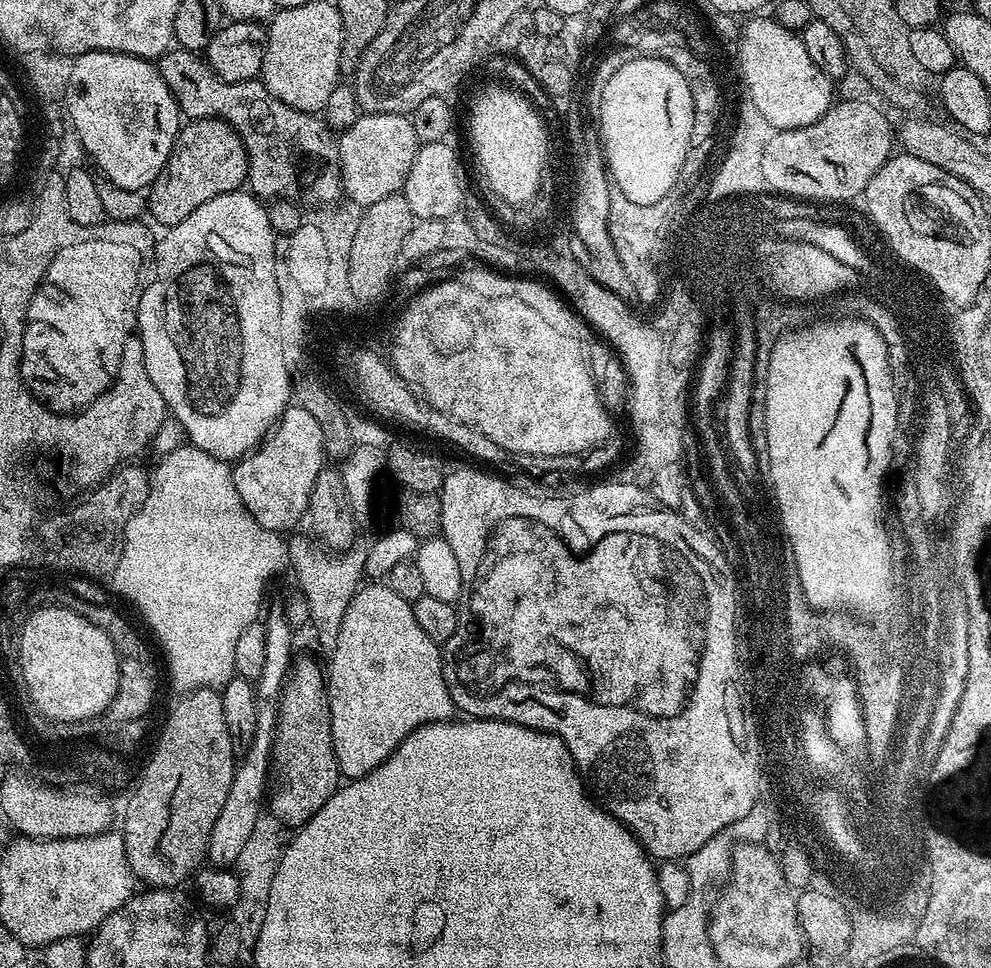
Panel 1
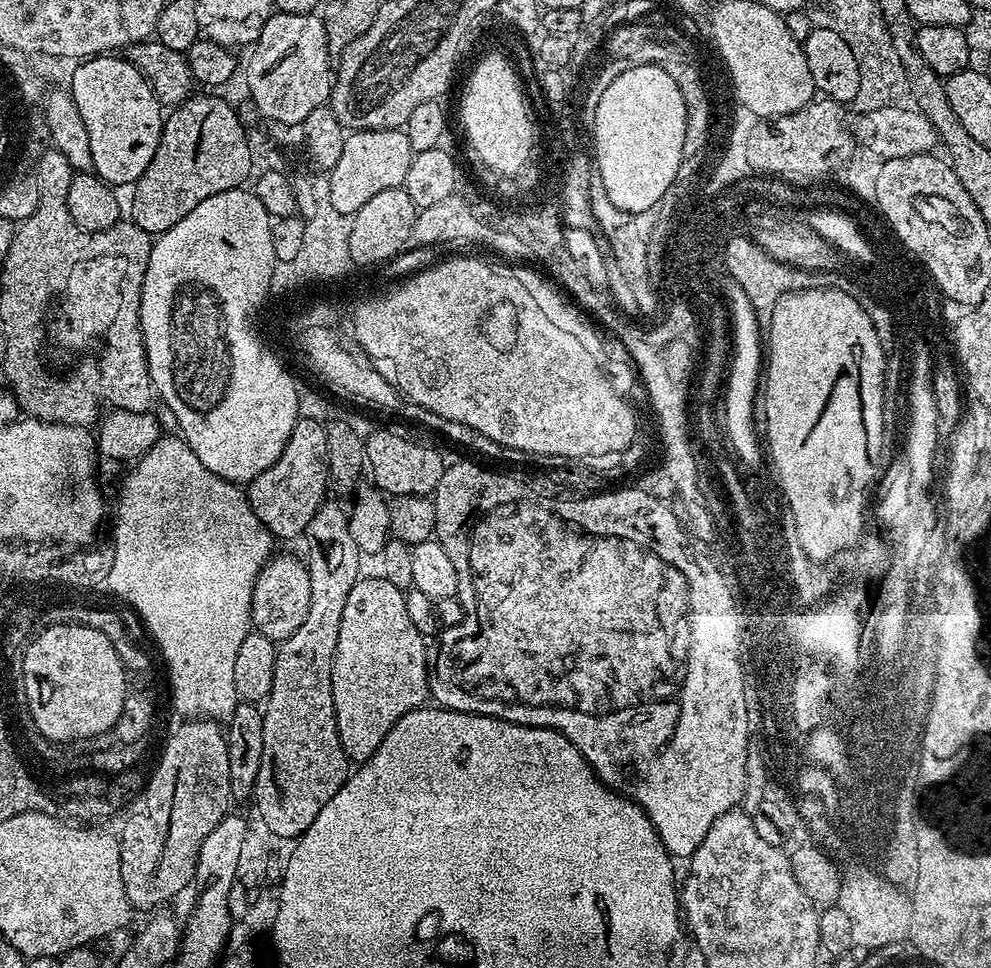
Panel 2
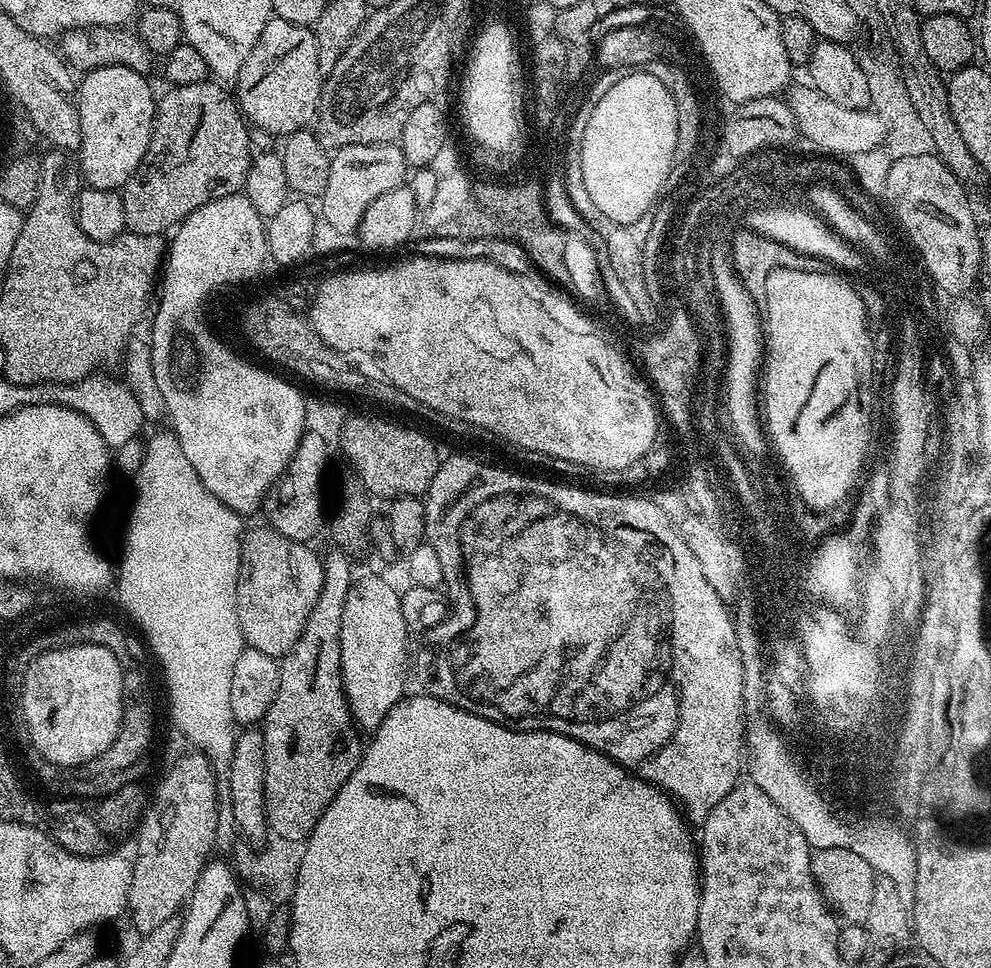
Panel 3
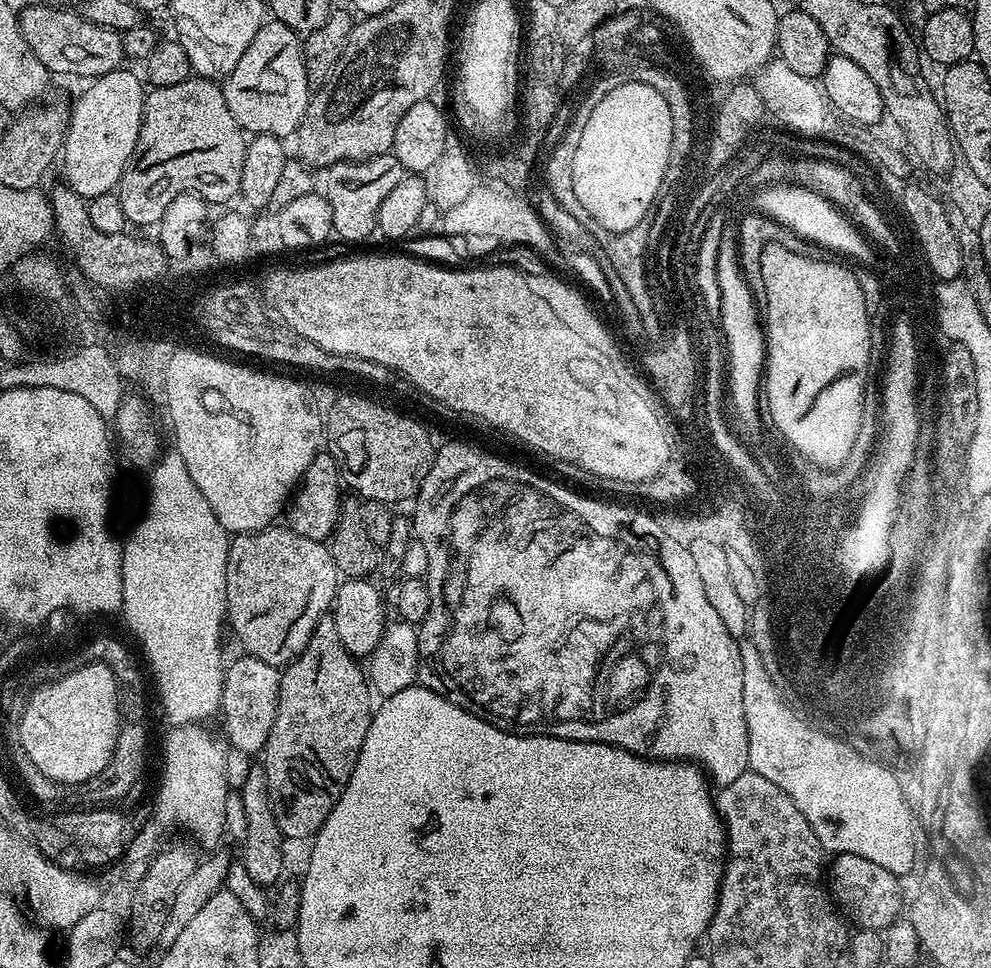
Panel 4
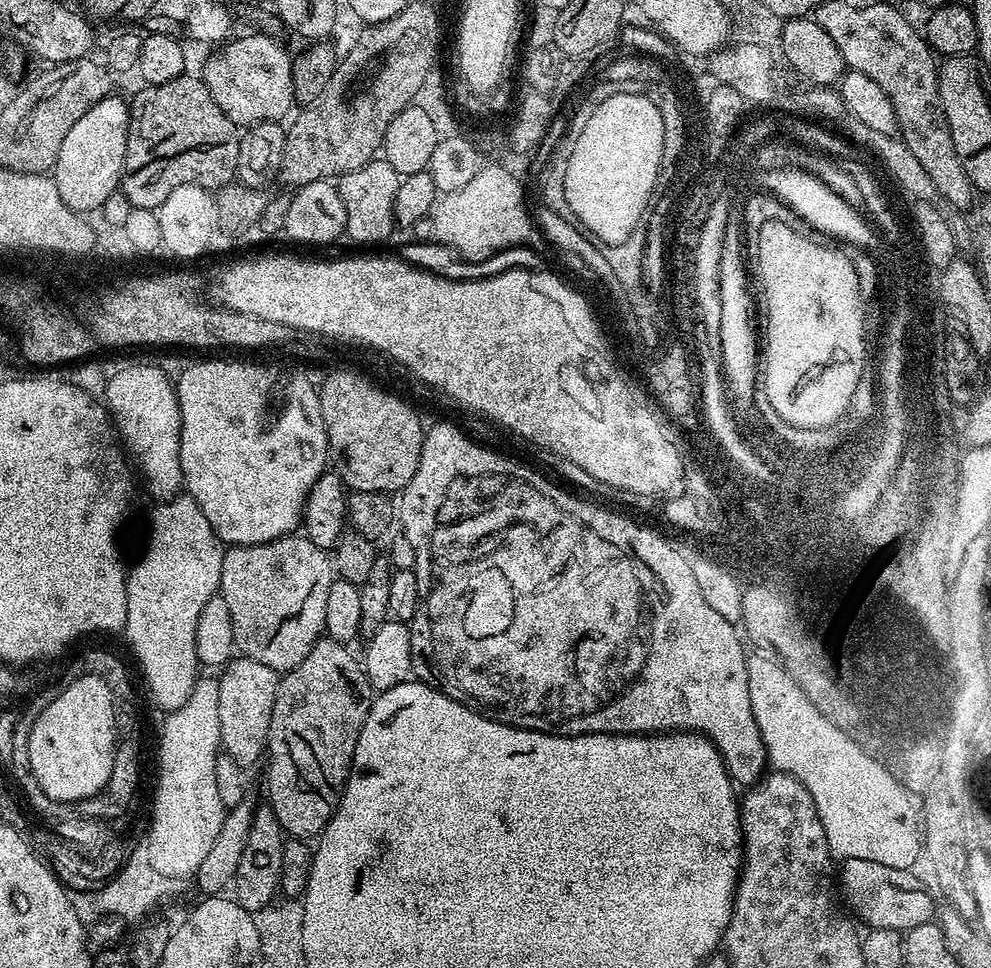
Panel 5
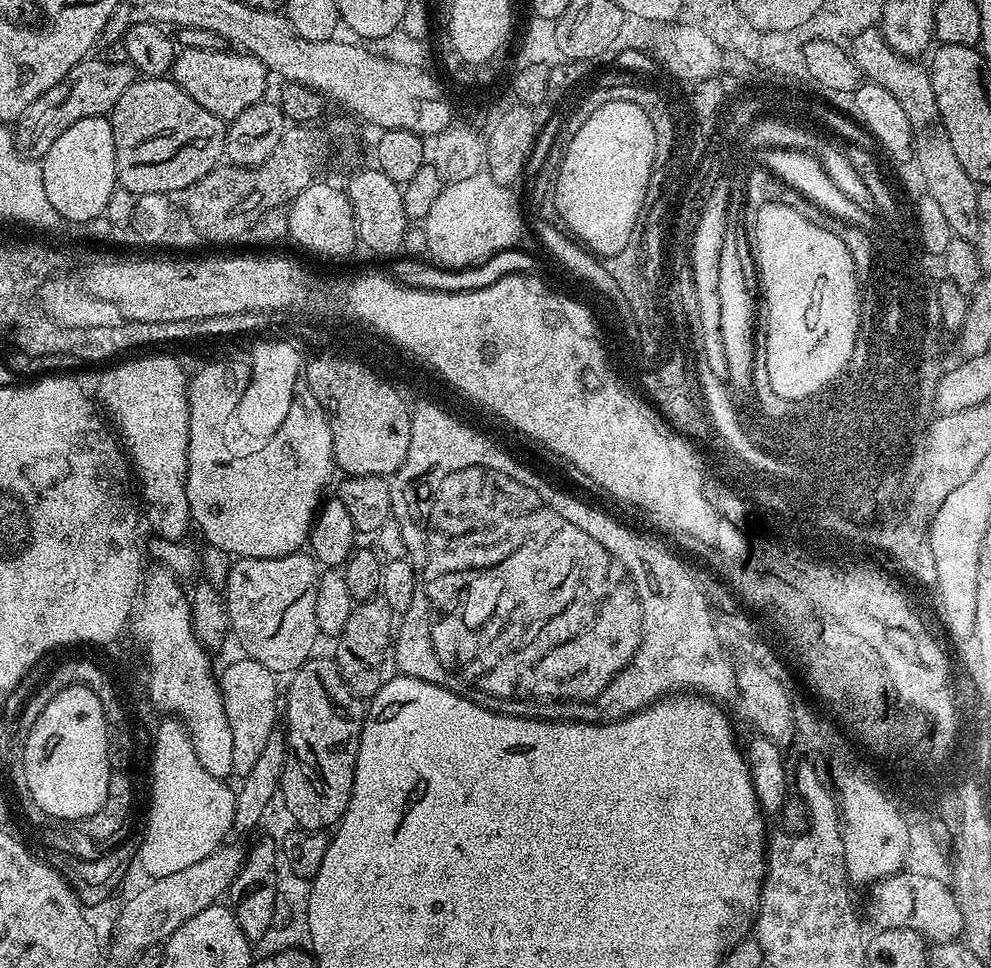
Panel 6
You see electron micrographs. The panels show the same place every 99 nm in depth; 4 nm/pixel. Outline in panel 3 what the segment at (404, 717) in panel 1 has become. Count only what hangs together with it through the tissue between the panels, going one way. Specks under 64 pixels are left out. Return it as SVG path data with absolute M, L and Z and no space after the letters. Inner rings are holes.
M364 576L355 581L350 590L350 594L346 594L346 607L342 609L342 634L340 635L340 677L344 683L344 696L348 699L350 706L350 714L353 722L356 723L357 729L363 730L365 733L371 734L382 722L382 718L386 718L386 714L390 714L390 710L396 705L399 700L405 699L406 691L404 692L404 671L410 668L410 652L408 656L408 639L410 633L406 622L402 618L402 606L400 605L400 592L388 580L383 580L380 576Z

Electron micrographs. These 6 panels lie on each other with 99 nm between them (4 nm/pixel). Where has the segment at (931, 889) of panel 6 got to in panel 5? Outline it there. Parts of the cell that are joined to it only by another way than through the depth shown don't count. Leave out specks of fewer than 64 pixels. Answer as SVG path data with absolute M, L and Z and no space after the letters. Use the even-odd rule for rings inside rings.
M854 858L839 865L838 882L859 912L882 928L909 930L933 919L934 903L931 893L921 885L921 880L914 873L906 869L891 869L881 862Z

